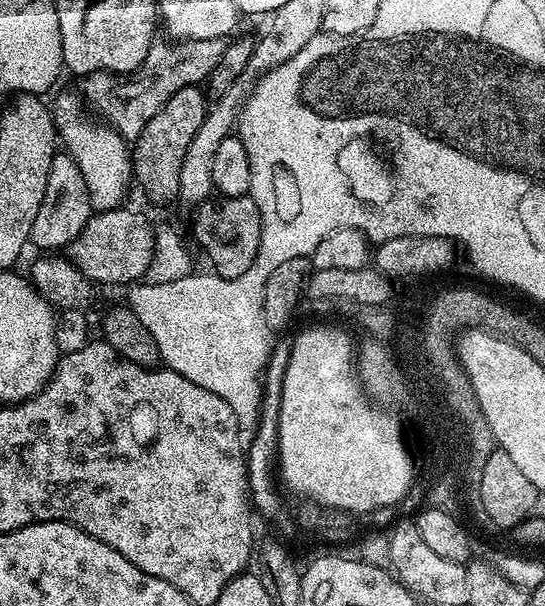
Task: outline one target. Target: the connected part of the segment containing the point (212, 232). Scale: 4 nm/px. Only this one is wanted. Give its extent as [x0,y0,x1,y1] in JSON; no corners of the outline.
[196,195,260,280]

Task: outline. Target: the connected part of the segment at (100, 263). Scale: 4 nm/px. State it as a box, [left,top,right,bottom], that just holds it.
[66,206,156,285]

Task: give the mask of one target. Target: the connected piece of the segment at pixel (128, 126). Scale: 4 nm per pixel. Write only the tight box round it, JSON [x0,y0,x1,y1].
[83,40,224,142]

